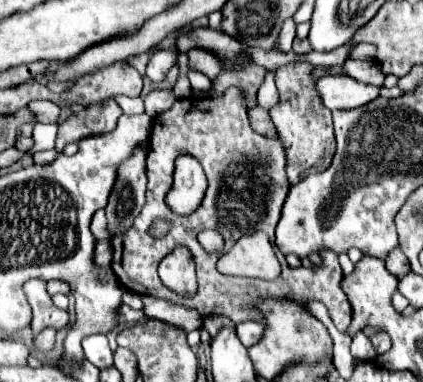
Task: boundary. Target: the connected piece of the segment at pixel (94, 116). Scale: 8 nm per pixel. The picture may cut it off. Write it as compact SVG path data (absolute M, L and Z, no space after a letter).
M105 100L103 104L89 104L83 112L71 116L69 120L65 120L59 126L59 134L57 134L57 144L55 150L61 152L65 144L69 142L79 142L81 138L93 136L93 134L107 134L115 128L117 124L117 116L121 114L121 110L117 108L117 102Z

